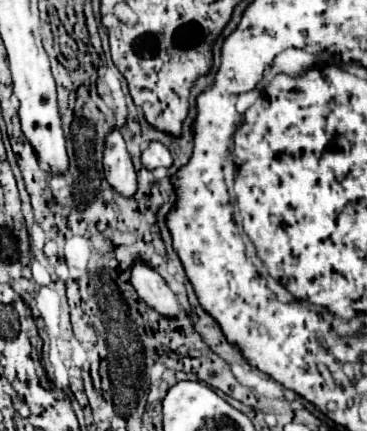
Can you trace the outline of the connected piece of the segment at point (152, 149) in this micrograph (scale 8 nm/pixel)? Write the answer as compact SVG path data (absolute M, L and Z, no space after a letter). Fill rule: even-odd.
M151 142L147 150L143 150L141 154L141 162L147 170L155 170L159 166L169 168L173 164L173 158L169 154L169 150L161 144L161 142Z

